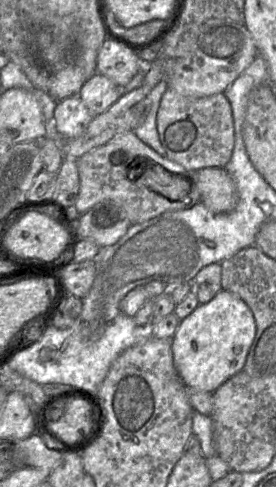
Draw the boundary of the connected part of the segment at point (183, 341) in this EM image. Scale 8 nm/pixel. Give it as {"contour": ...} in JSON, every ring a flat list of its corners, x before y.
{"contour":[[220,290,208,303,200,304,184,320,172,338,175,368,187,388,214,393,225,381,240,372,256,334,254,315,249,306,237,295]]}

